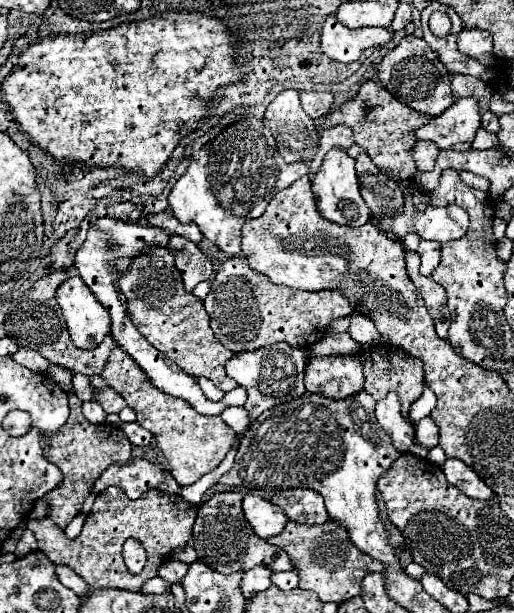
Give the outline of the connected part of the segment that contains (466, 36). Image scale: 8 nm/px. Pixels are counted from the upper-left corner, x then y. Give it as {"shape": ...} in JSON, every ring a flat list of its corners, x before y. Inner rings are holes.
{"shape":[[463,28,457,34,457,44,463,54,469,54,477,58,483,64,495,64,497,58,493,54,493,38,489,32,483,32,479,28]]}

